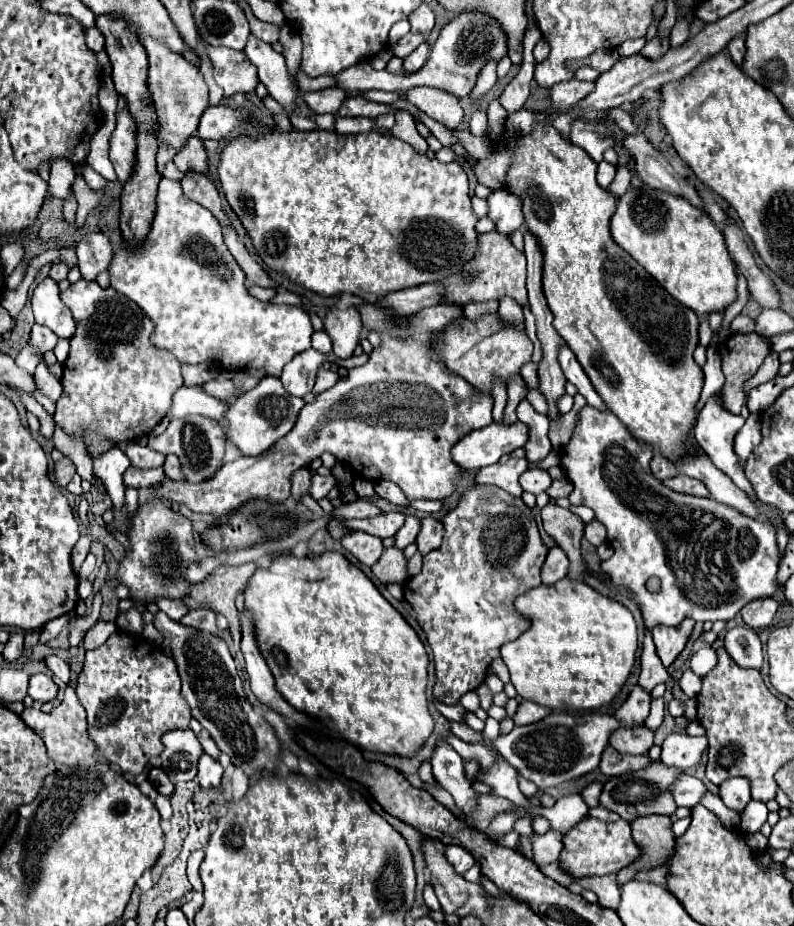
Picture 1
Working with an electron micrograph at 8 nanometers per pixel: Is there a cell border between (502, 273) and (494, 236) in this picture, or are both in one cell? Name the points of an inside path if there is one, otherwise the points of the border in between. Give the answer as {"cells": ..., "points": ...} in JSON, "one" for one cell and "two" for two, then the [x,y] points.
{"cells":"one","points":[[492,256]]}

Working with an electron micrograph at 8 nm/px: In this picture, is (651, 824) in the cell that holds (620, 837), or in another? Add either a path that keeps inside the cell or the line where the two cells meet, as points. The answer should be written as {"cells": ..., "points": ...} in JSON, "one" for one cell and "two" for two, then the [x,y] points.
{"cells":"two","points":[[615,874],[635,863],[643,853],[632,837],[629,822]]}

